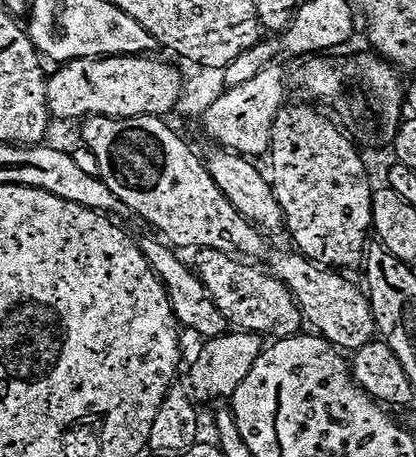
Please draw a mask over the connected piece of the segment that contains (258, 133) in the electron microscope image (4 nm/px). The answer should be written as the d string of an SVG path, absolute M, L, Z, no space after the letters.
M270 63L259 70L247 83L230 85L207 107L203 116L205 133L218 146L250 159L268 154L271 127L275 115L281 109L285 97L285 81L276 63Z

